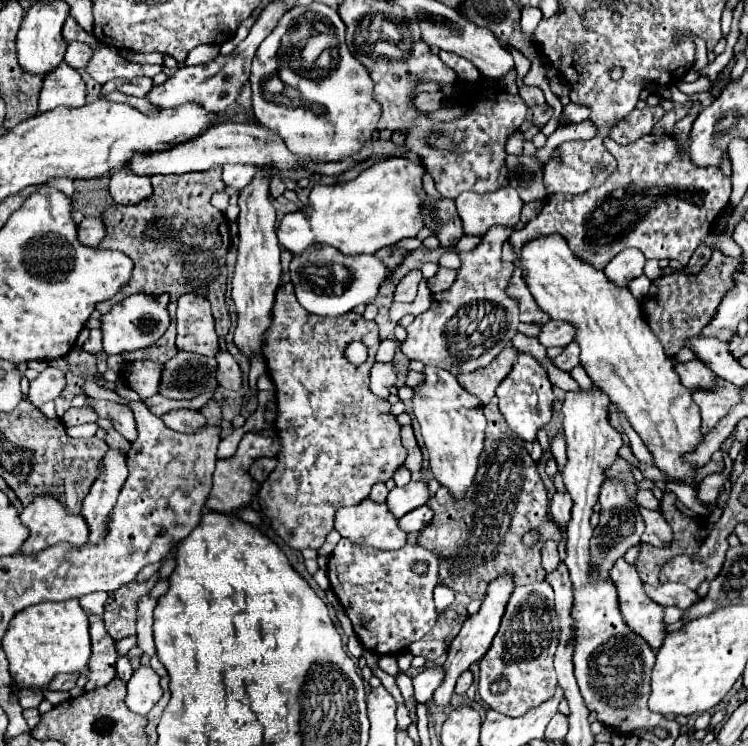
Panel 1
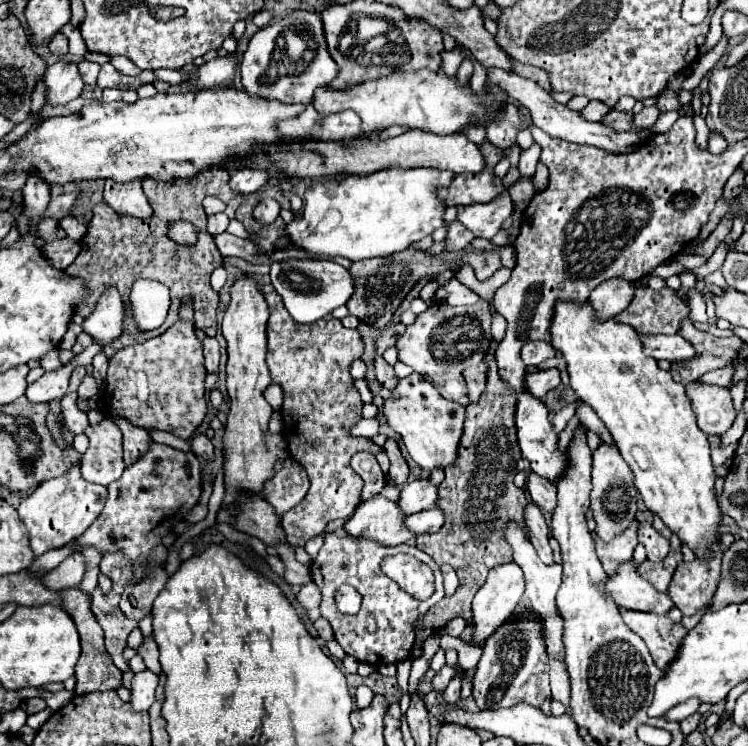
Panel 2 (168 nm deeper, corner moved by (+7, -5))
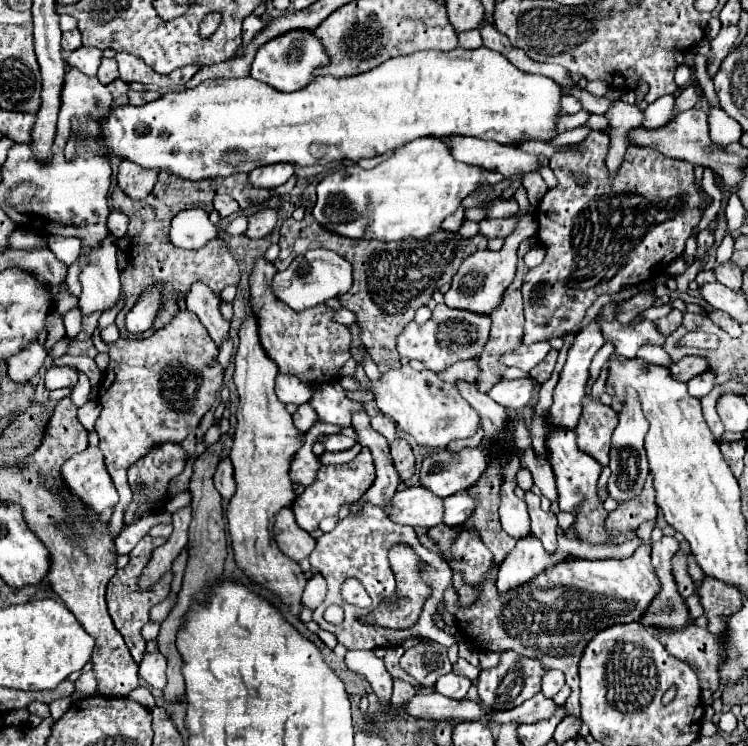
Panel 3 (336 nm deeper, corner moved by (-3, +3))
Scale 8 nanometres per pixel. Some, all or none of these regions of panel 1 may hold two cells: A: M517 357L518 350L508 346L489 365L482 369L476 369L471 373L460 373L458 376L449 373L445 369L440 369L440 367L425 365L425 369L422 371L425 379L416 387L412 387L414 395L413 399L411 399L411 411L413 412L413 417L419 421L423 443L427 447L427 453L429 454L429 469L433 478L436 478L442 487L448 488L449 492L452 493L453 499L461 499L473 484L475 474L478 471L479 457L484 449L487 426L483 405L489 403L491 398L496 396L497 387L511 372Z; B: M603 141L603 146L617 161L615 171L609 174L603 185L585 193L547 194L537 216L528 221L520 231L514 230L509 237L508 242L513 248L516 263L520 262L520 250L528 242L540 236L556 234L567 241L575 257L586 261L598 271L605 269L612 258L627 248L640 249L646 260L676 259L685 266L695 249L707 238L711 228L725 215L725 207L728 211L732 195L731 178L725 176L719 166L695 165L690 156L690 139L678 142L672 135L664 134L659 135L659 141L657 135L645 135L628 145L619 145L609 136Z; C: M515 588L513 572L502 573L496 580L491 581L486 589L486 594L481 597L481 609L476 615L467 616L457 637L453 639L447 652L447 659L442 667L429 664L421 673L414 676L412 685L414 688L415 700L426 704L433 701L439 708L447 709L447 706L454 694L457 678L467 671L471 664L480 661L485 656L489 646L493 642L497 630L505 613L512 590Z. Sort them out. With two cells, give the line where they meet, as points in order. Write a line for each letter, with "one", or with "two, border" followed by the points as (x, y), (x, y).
A: two, border (456, 376), (456, 380), (482, 405)
B: one
C: two, border (442, 667), (443, 679), (434, 690), (432, 700)

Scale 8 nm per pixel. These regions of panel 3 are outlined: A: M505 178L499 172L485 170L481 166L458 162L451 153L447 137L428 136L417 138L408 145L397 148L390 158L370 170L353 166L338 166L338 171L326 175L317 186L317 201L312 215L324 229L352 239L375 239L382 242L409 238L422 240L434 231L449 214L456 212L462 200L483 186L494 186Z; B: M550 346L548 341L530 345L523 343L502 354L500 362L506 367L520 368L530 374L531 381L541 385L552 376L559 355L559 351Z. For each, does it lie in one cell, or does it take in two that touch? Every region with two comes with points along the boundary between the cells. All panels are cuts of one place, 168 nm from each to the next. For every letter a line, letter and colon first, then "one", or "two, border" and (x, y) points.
A: one
B: two, border (551, 348), (540, 361), (527, 372)

